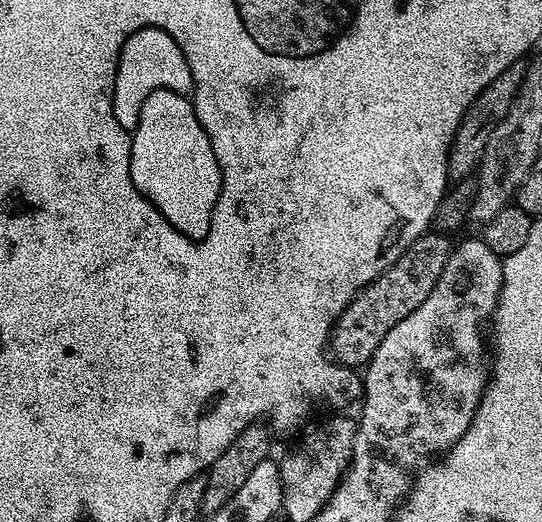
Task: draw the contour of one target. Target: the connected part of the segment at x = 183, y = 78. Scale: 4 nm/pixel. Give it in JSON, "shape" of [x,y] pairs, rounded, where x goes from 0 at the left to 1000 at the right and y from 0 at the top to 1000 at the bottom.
{"shape":[[[264,54],[245,65],[225,88],[214,138],[221,144],[221,153],[210,153],[210,188],[218,188],[214,209],[218,218],[225,218],[232,226],[240,226],[251,213],[262,211],[262,195],[269,195],[269,188],[277,188],[277,180],[284,180],[284,172],[321,172],[321,180],[347,184],[358,170],[358,142],[351,134],[351,119],[343,119],[343,103],[336,103],[336,96],[319,69],[312,61],[301,61],[295,54]]]}

